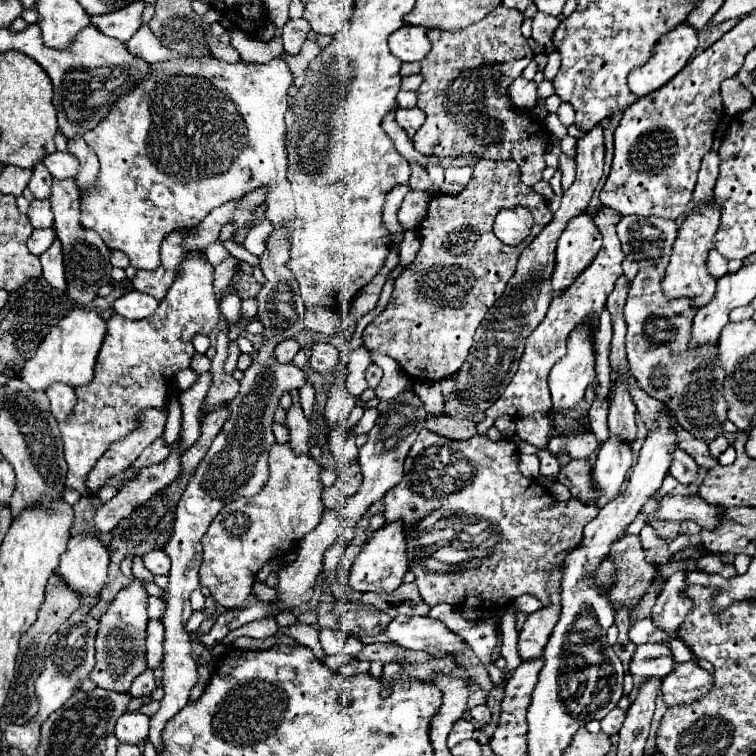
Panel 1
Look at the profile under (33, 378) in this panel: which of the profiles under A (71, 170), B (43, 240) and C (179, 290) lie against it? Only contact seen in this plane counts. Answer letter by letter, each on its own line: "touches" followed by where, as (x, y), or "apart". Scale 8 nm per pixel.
A: apart
B: apart
C: touches (95, 359)

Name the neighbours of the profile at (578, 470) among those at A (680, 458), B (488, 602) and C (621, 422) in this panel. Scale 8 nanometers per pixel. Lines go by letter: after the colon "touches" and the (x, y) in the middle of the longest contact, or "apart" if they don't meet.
A: apart
B: touches (579, 499)
C: apart

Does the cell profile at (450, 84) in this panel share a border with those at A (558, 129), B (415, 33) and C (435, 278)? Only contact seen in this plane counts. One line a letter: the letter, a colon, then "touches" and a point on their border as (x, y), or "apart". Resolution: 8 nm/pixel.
A: touches (547, 129)
B: touches (430, 44)
C: touches (511, 160)

